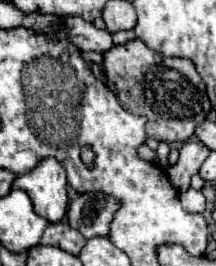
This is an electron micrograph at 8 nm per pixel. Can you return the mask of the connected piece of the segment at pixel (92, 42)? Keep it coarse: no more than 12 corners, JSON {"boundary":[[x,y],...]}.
{"boundary":[[68,17],[68,37],[82,51],[106,53],[114,47],[108,31],[80,17]]}

